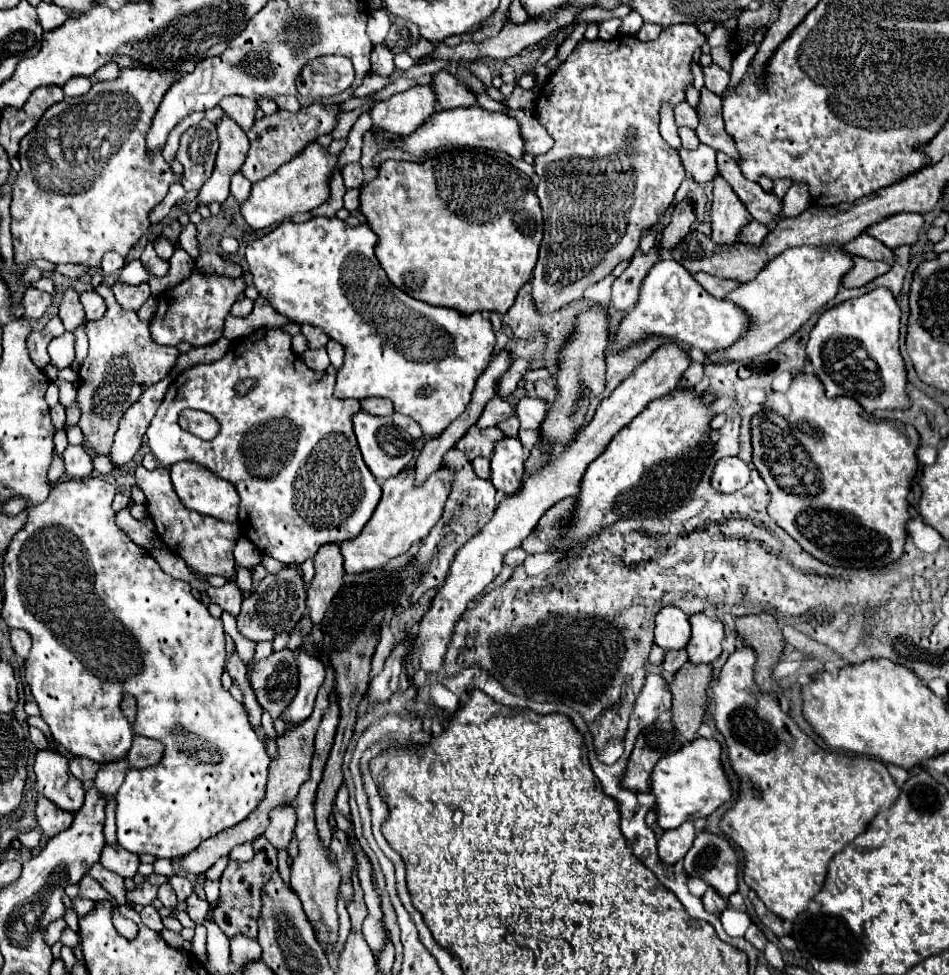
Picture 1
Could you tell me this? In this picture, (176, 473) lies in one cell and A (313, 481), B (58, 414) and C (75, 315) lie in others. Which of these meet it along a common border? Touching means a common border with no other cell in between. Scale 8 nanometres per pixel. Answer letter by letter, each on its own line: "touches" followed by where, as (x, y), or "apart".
A: touches (217, 477)
B: apart
C: apart

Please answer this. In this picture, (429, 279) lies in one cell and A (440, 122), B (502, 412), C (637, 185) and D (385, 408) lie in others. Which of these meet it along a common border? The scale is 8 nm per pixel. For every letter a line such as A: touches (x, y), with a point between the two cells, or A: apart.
A: touches (471, 148)
B: apart
C: touches (542, 233)
D: apart

